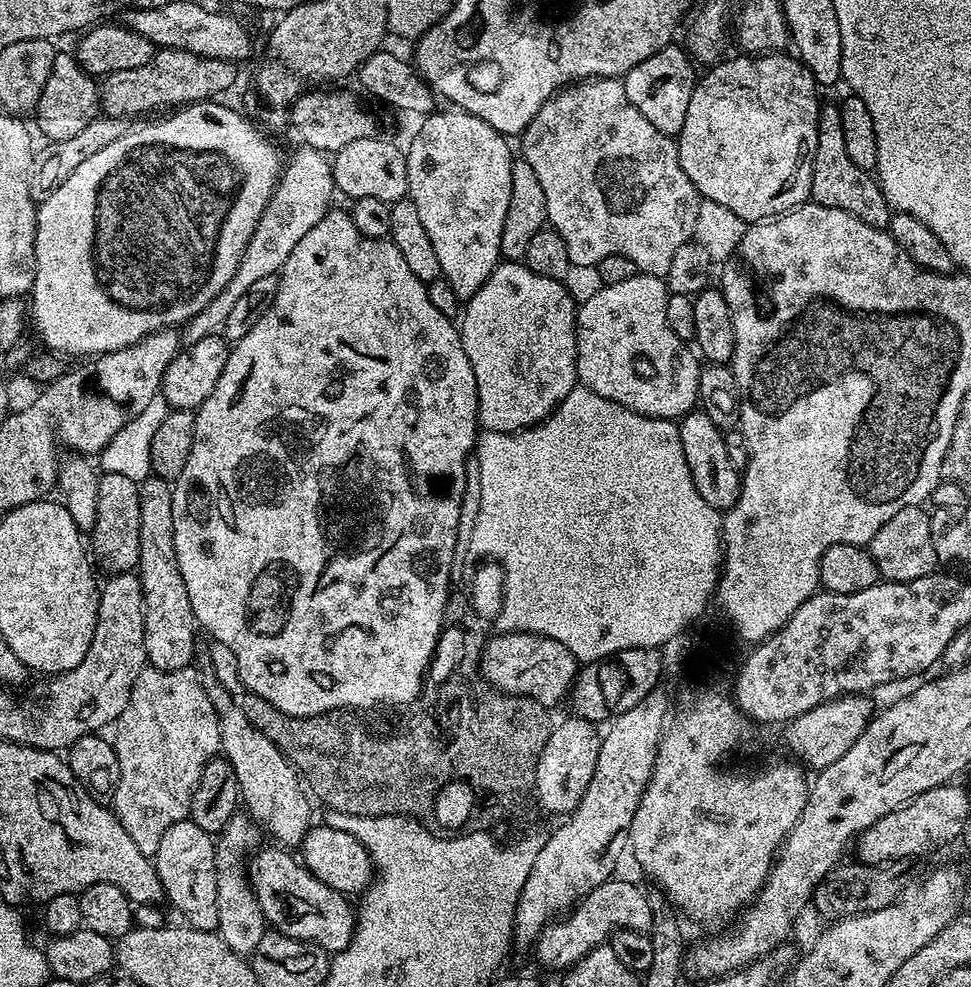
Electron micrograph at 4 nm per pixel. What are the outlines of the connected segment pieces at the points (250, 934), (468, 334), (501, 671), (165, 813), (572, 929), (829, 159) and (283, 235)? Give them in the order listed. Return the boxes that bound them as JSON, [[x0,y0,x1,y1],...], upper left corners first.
[[216,814,266,958],[458,262,578,432],[478,632,578,706],[110,666,221,858],[534,878,650,970],[811,103,894,229],[179,145,336,345]]

